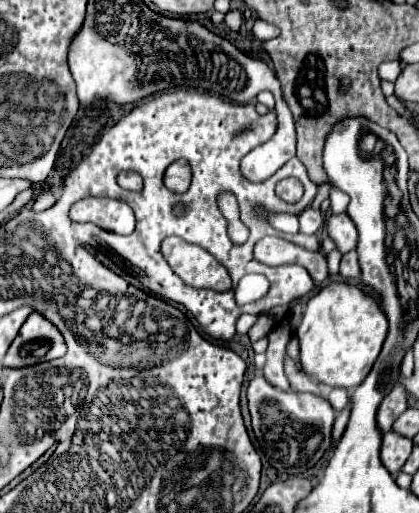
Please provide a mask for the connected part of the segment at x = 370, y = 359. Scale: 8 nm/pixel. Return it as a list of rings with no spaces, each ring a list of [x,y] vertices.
[[[332,282],[310,296],[298,326],[302,370],[332,388],[356,388],[372,370],[384,338],[388,334],[388,318],[380,310],[376,296],[348,282]]]

